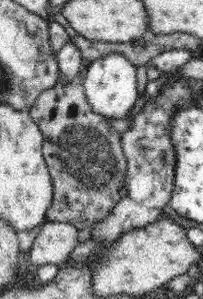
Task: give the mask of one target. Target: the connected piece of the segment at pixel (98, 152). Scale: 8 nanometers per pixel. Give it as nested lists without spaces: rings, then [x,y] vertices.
[[[79,81],[65,87],[48,88],[39,94],[28,111],[43,134],[42,154],[53,182],[51,207],[45,213],[47,222],[71,222],[79,230],[99,224],[120,202],[119,191],[124,188],[127,160],[122,150],[120,132],[111,127],[104,115],[93,111]]]

